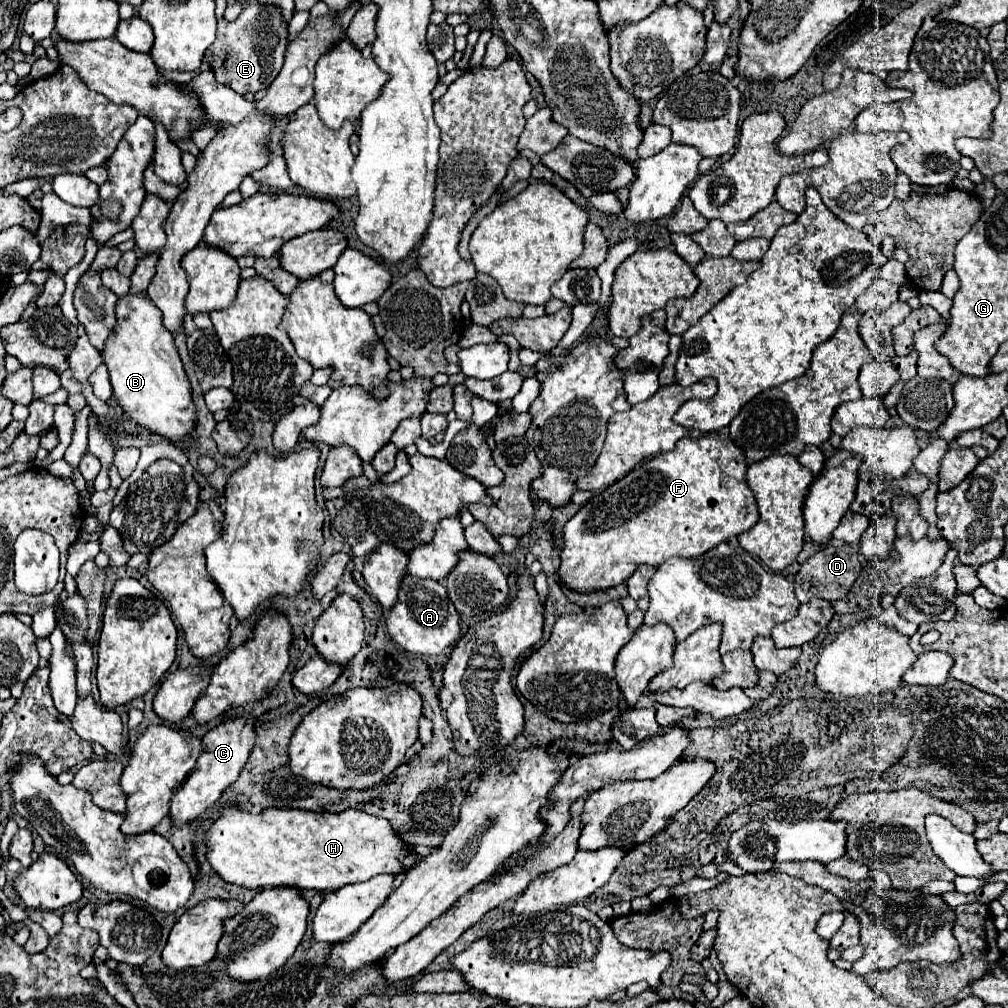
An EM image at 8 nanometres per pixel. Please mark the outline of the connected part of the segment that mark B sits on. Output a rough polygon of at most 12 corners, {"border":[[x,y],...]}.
{"border":[[117,301],[103,361],[137,425],[187,451],[197,427],[173,333]]}

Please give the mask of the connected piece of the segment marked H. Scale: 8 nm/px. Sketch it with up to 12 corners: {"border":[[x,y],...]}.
{"border":[[225,809],[207,859],[229,883],[335,891],[409,871],[389,821]]}

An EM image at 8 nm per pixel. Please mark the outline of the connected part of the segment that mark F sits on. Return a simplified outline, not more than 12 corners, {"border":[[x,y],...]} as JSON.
{"border":[[725,435],[677,441],[565,523],[577,593],[759,519]]}

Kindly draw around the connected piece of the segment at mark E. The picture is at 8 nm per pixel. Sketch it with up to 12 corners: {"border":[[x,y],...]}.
{"border":[[251,3],[219,19],[207,49],[219,83],[245,95],[281,71],[287,23]]}

